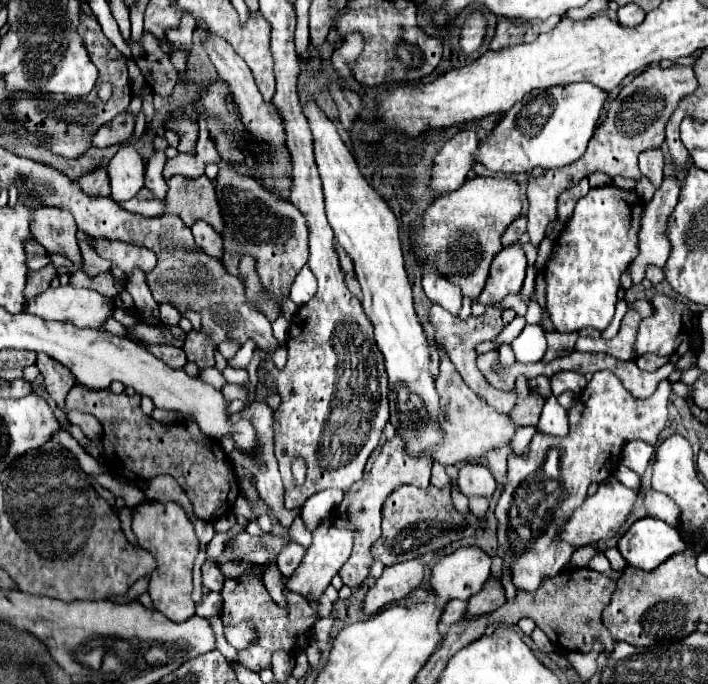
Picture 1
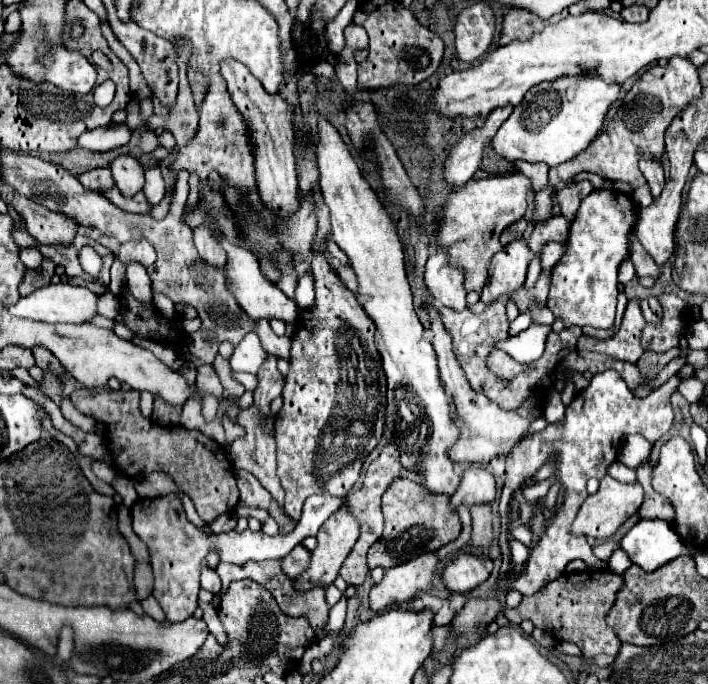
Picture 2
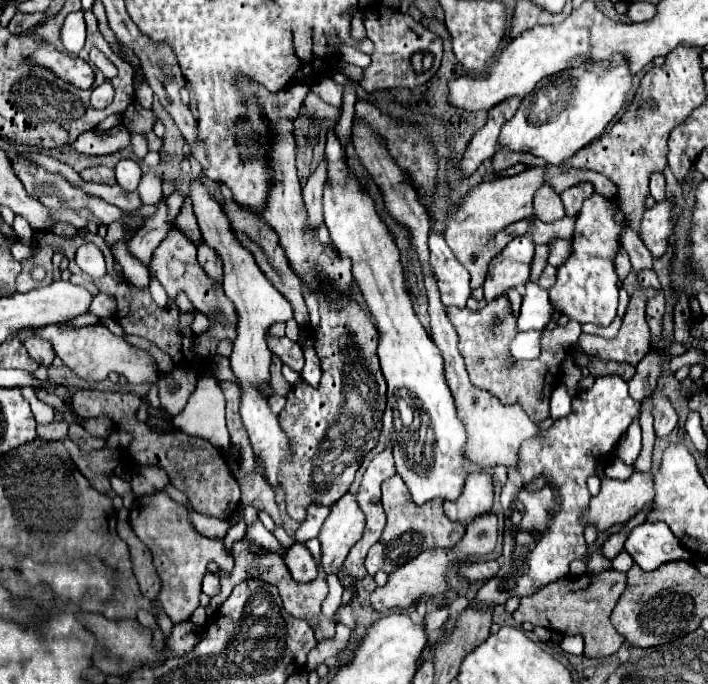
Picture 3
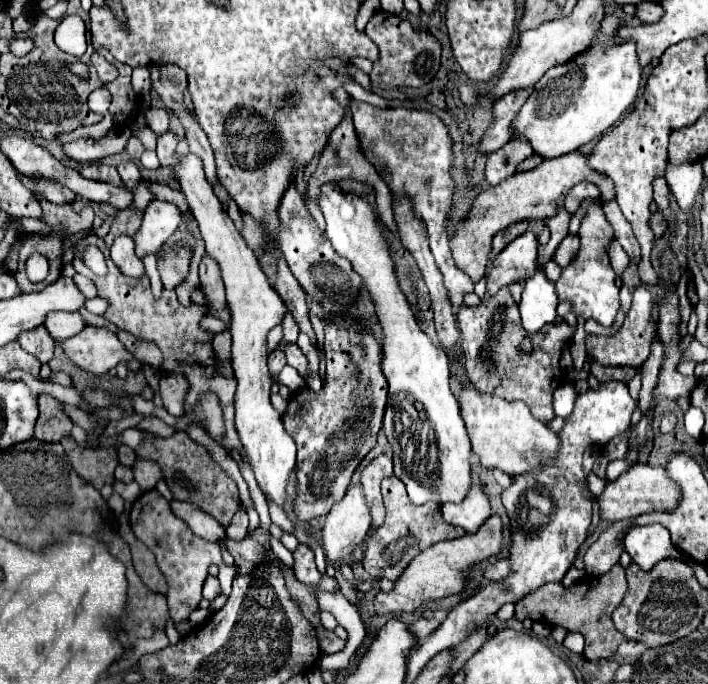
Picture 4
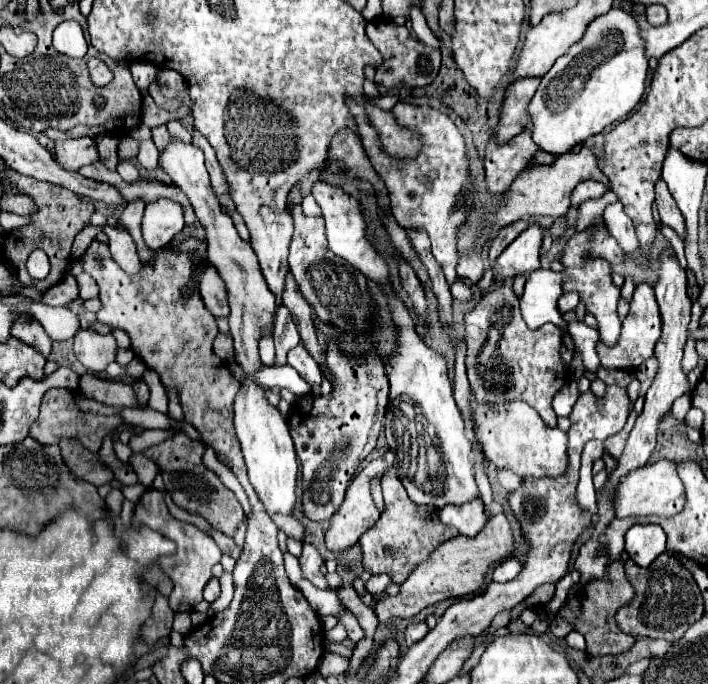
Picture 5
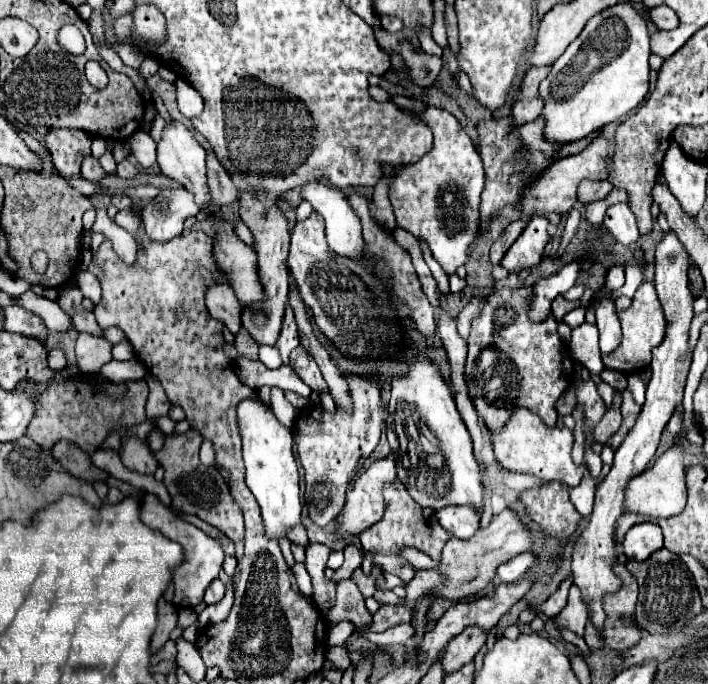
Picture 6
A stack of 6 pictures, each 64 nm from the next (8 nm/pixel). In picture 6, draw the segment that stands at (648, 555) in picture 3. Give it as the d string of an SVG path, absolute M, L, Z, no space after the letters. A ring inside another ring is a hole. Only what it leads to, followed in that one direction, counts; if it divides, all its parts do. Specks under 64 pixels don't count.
M652 522L632 526L622 542L622 552L630 560L638 560L638 562L648 558L658 548L662 548L662 532Z

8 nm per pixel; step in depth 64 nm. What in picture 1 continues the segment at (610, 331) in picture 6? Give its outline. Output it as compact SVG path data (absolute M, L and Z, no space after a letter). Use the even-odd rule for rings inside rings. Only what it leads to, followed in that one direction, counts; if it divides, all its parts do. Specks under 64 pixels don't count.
M600 186L600 188L592 188L584 198L578 200L576 208L574 208L574 214L572 218L566 222L564 226L564 232L560 234L560 238L556 240L556 254L554 258L546 264L546 308L550 312L550 320L552 324L556 326L558 332L574 332L574 330L582 330L582 328L596 328L596 330L604 330L608 328L608 324L612 322L612 316L614 316L614 308L616 308L616 292L620 290L620 274L632 264L632 260L636 258L636 252L638 252L638 230L640 230L640 218L642 218L642 206L644 202L636 196L634 190L622 190L622 188L616 188L616 186Z

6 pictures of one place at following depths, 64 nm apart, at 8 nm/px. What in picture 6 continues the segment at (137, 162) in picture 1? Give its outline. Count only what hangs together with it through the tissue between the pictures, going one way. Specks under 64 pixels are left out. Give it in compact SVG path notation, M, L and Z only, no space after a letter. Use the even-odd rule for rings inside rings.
M130 158L122 160L122 162L118 164L118 168L116 168L116 174L118 174L120 178L132 178L136 172L138 172L138 168L134 166L134 162L132 162Z

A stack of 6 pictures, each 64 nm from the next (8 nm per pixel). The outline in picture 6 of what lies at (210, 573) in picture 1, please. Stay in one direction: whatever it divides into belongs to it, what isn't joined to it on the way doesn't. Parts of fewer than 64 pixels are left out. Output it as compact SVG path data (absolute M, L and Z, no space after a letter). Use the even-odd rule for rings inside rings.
M214 580L214 582L206 588L204 602L206 602L206 604L216 604L216 602L220 602L220 600L224 598L224 592L226 592L224 584L222 584L220 580Z

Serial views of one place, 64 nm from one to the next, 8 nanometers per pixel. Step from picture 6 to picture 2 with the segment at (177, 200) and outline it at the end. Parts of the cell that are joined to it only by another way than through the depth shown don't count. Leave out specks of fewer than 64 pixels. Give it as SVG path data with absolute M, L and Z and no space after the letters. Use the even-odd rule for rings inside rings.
M148 240L126 242L120 246L120 250L114 256L120 258L124 264L128 264L132 260L132 262L140 262L146 268L156 262L156 252L152 250L152 244Z

